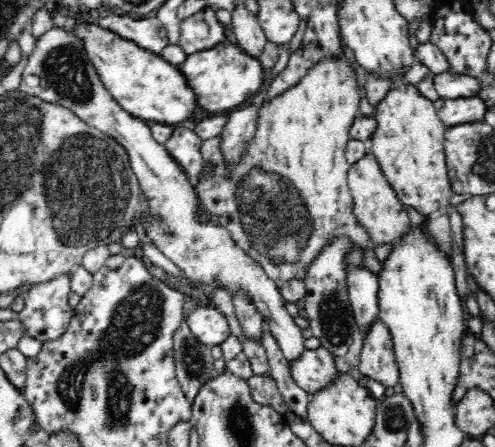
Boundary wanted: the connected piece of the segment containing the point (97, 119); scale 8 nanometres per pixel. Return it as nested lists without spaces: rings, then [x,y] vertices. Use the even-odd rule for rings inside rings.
[[[50,29],[36,37],[34,50],[28,55],[28,61],[23,69],[21,76],[20,87],[21,91],[37,96],[47,103],[55,103],[70,109],[77,117],[80,117],[86,124],[97,128],[119,140],[127,152],[129,152],[129,161],[131,169],[138,181],[141,193],[149,201],[150,215],[147,217],[150,223],[149,230],[143,234],[144,239],[152,241],[157,248],[171,260],[191,282],[192,286],[195,283],[205,283],[205,285],[223,284],[229,288],[231,292],[239,286],[245,286],[249,294],[253,296],[255,304],[261,310],[261,314],[265,318],[265,323],[270,323],[270,331],[277,340],[279,347],[285,359],[289,362],[300,359],[305,348],[305,338],[301,335],[302,331],[295,323],[289,312],[285,308],[285,301],[278,291],[278,283],[268,278],[268,275],[262,270],[257,262],[249,258],[243,250],[241,250],[230,236],[230,233],[223,227],[209,226],[204,224],[201,226],[195,220],[195,211],[199,209],[198,193],[195,189],[187,184],[186,177],[182,175],[177,162],[167,153],[164,145],[157,143],[152,136],[149,123],[133,117],[127,113],[115,98],[109,93],[105,84],[101,81],[87,50],[83,38],[79,38],[73,30],[65,29]]]

